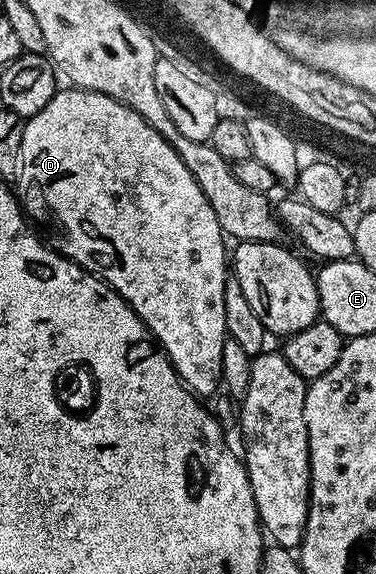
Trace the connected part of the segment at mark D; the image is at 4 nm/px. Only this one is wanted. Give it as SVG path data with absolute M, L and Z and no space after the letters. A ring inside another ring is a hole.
M65 87L66 89L59 88L55 92L51 101L38 112L34 117L25 118L22 126L22 142L20 143L20 164L18 167L18 176L16 178L16 196L21 204L23 213L31 222L39 221L42 225L47 225L50 229L55 229L58 234L55 235L54 241L57 252L61 254L65 260L75 261L82 269L88 270L94 277L99 277L103 283L112 286L122 298L125 299L129 305L136 311L136 315L140 320L150 328L150 333L154 337L155 342L160 346L166 358L170 360L171 365L174 366L175 371L178 373L178 378L182 380L182 384L190 390L191 393L197 395L199 398L206 399L209 393L211 395L219 392L222 385L222 356L224 355L224 343L228 340L226 336L226 324L224 323L224 287L226 286L226 278L228 276L228 244L227 238L224 236L220 223L216 219L216 211L212 211L212 203L208 203L208 199L204 195L204 191L200 191L200 183L196 183L196 179L192 179L192 171L188 171L188 167L184 167L184 159L180 159L178 152L174 147L165 141L161 135L154 130L145 119L142 118L136 111L132 111L124 103L120 103L116 99L112 99L103 93L96 91L88 91L87 89L79 89L77 87Z

